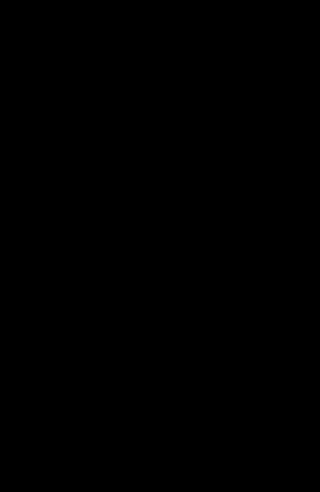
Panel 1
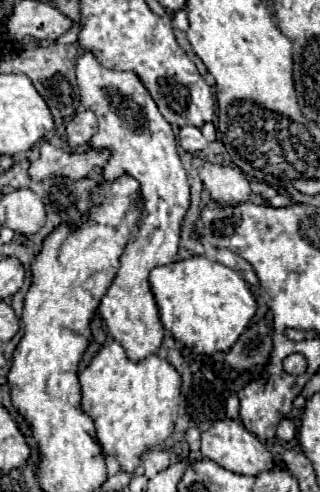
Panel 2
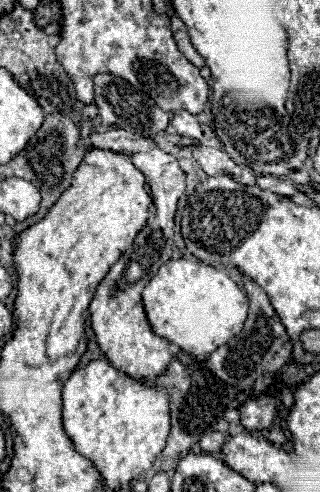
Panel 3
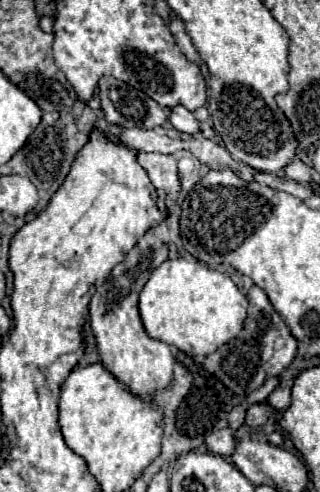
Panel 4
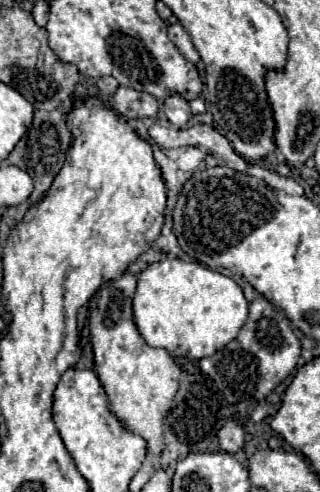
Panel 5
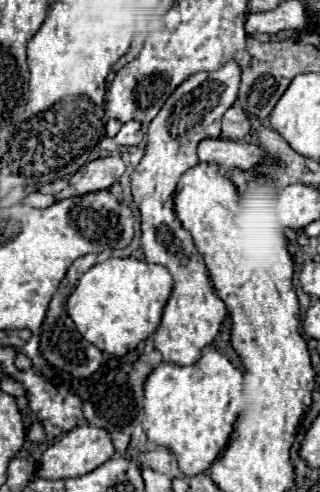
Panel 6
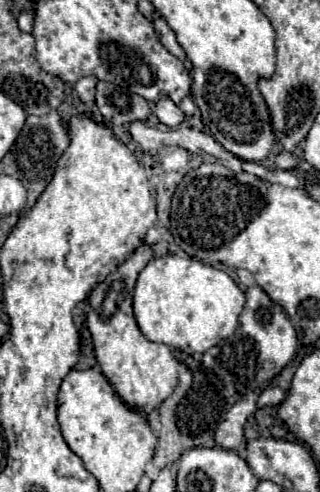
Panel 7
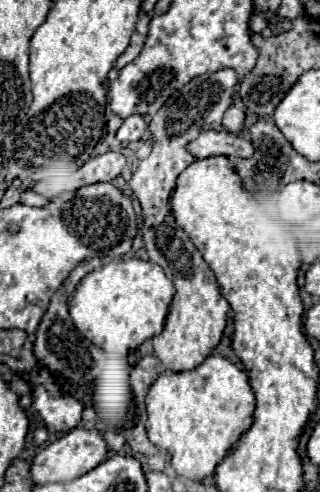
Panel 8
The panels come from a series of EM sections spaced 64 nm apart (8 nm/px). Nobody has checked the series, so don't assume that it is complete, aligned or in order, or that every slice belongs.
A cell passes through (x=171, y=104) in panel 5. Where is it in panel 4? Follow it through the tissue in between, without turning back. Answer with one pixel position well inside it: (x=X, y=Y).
(x=182, y=119)

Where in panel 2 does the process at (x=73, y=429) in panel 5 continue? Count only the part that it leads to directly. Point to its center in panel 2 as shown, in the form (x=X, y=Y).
(x=135, y=404)

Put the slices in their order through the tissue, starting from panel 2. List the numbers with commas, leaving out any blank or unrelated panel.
2, 6, 8, 3, 4, 7, 5

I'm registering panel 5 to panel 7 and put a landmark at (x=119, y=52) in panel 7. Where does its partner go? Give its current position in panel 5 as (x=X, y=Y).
(x=134, y=53)

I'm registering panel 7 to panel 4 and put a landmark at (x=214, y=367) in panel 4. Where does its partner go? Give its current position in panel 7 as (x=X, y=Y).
(x=214, y=362)

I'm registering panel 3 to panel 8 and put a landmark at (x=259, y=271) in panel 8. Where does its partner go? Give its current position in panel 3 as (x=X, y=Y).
(x=60, y=271)

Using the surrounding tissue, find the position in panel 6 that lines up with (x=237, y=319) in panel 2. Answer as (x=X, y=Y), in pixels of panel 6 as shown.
(x=82, y=319)

